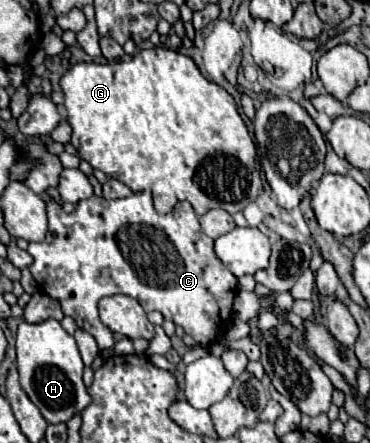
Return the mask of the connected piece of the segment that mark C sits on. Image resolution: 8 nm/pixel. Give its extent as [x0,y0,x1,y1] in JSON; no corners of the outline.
[27,190,237,350]

